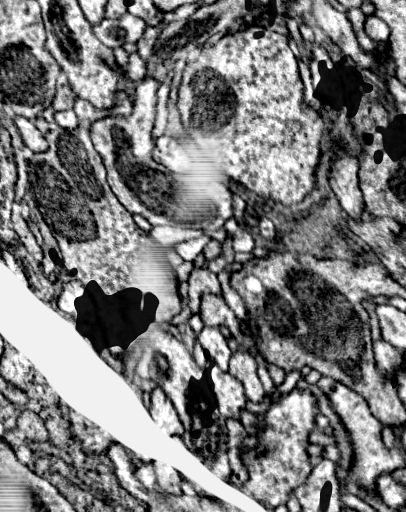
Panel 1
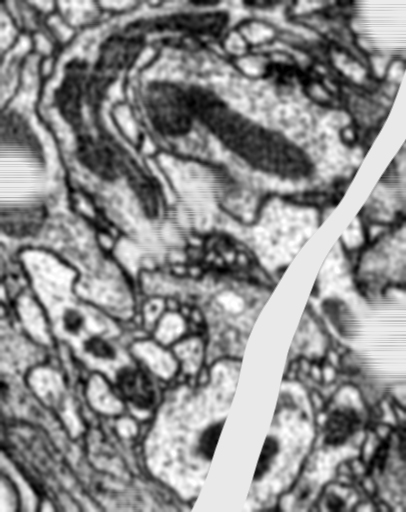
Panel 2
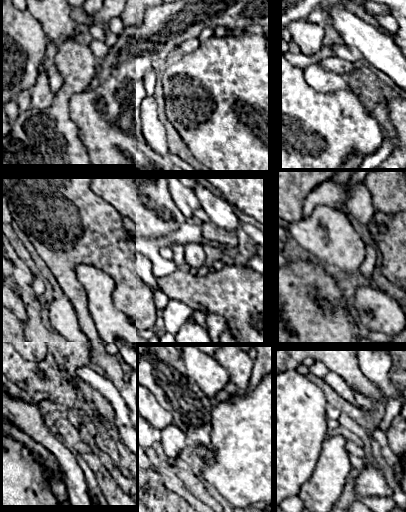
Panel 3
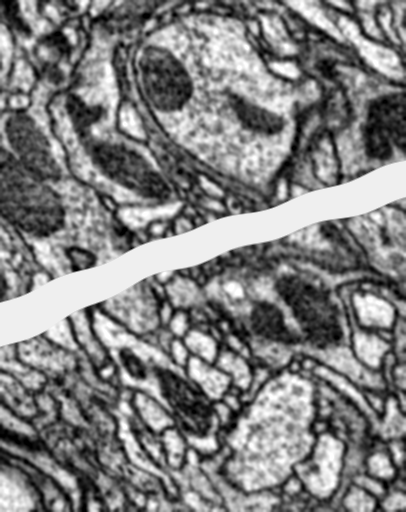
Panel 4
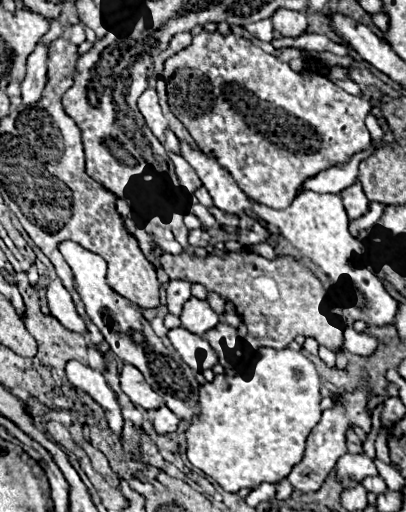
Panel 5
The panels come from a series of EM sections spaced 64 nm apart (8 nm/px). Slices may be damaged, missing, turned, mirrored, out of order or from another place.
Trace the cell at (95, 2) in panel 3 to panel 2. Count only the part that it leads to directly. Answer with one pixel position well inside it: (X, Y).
(63, 34)

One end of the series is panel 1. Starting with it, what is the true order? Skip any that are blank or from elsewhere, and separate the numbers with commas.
1, 4, 3, 5, 2

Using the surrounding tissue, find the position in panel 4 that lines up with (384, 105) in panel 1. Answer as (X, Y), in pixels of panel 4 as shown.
(347, 60)

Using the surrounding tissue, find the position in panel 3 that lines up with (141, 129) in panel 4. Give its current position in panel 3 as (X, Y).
(161, 148)

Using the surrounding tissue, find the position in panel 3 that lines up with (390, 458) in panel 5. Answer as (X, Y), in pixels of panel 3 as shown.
(399, 478)

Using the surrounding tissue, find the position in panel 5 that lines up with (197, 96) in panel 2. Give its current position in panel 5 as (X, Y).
(225, 82)

